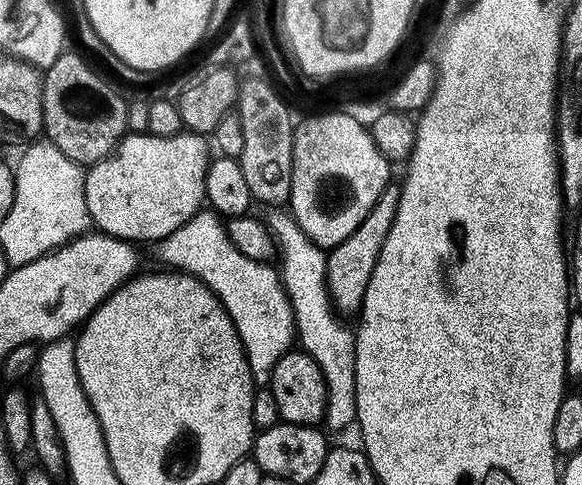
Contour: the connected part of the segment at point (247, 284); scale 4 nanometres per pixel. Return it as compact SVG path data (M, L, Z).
M210 209L189 217L184 230L169 233L158 240L157 247L161 256L168 257L168 268L193 275L211 288L241 337L251 378L259 385L270 384L271 370L286 351L292 350L296 338L293 309L280 272L270 262L245 257L227 235L224 220Z

